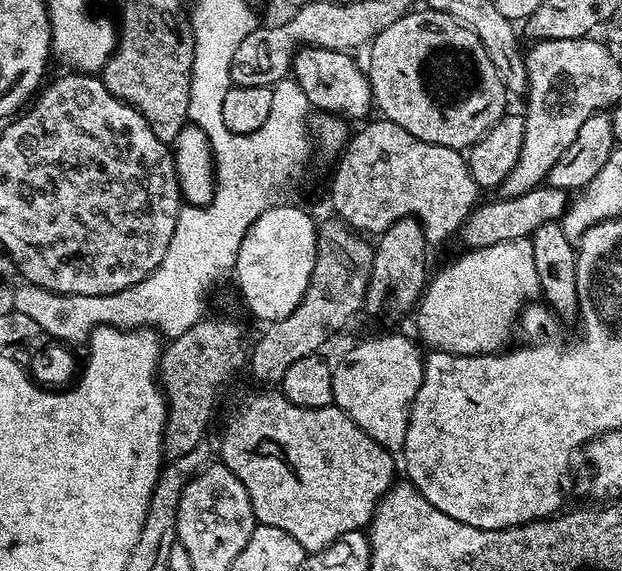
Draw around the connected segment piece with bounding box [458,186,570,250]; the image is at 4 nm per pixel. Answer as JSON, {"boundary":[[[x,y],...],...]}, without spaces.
{"boundary":[[[541,186],[531,188],[521,196],[507,196],[496,198],[490,204],[477,203],[468,217],[464,227],[460,229],[459,239],[464,239],[464,248],[485,248],[498,246],[498,242],[514,242],[515,240],[529,239],[540,226],[547,223],[559,222],[570,207],[570,196],[563,188]]]}

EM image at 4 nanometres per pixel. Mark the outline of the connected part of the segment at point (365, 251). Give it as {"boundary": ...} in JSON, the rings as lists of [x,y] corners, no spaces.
{"boundary":[[[331,219],[317,227],[315,266],[301,302],[288,317],[269,323],[253,350],[251,347],[248,370],[264,383],[261,385],[271,385],[268,384],[271,380],[272,383],[278,382],[291,363],[319,353],[322,343],[337,330],[345,329],[349,325],[348,320],[363,309],[375,249],[344,221]]]}

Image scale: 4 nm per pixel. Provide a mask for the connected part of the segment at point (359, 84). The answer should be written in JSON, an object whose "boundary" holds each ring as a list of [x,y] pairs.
{"boundary":[[[305,46],[292,59],[291,75],[298,82],[298,86],[302,86],[313,109],[324,114],[339,114],[349,121],[363,121],[369,115],[367,112],[374,108],[372,88],[368,85],[365,69],[361,65],[359,68],[350,57],[348,52]]]}

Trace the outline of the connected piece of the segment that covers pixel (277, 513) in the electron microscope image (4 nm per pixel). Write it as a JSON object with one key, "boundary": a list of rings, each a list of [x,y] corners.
{"boundary":[[[279,390],[260,391],[264,392],[246,397],[244,405],[225,422],[220,448],[218,444],[219,459],[246,488],[257,521],[286,530],[302,542],[308,554],[328,548],[342,534],[367,529],[376,504],[397,479],[398,464],[392,461],[393,453],[374,442],[341,408],[303,408],[294,406]]]}

